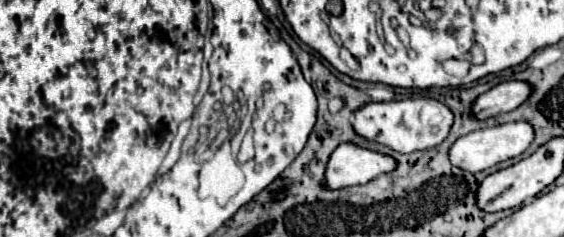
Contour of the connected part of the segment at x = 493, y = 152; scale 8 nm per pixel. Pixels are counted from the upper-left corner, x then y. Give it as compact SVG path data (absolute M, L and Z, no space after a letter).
M526 120L506 122L506 124L498 124L494 128L470 132L470 134L462 136L460 140L456 140L454 146L450 148L450 160L452 160L452 164L456 164L462 170L480 172L480 170L496 166L498 162L506 162L510 158L524 154L532 142L534 142L534 126L530 122L526 122Z

